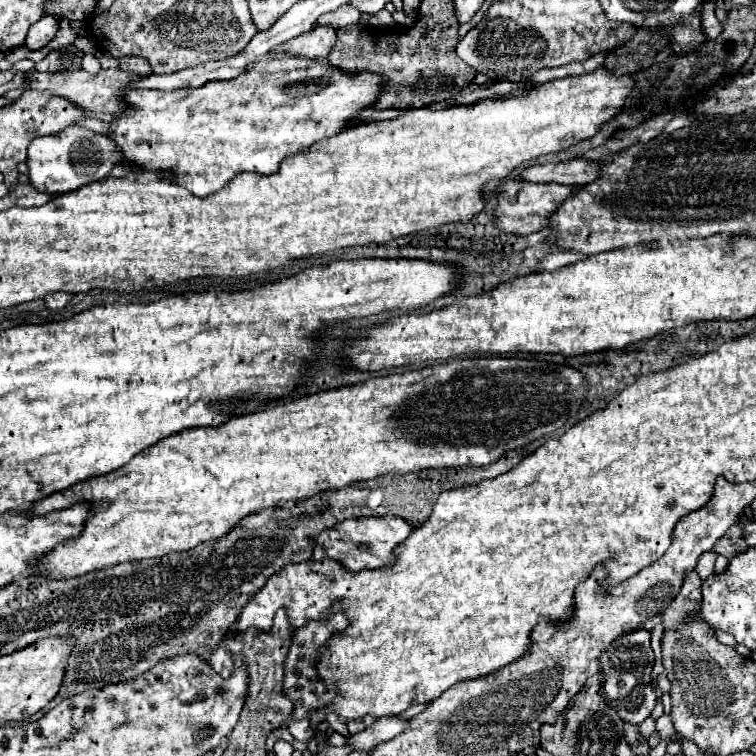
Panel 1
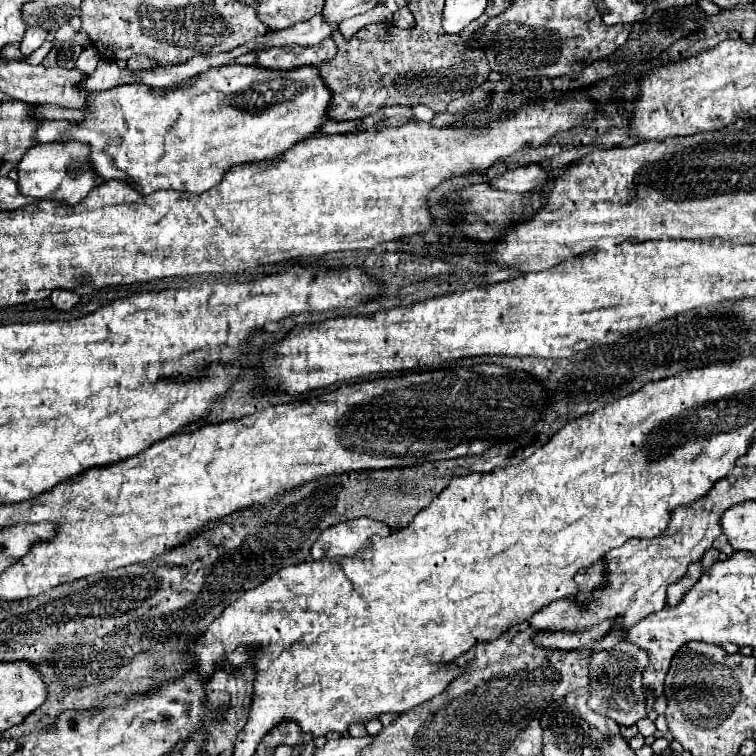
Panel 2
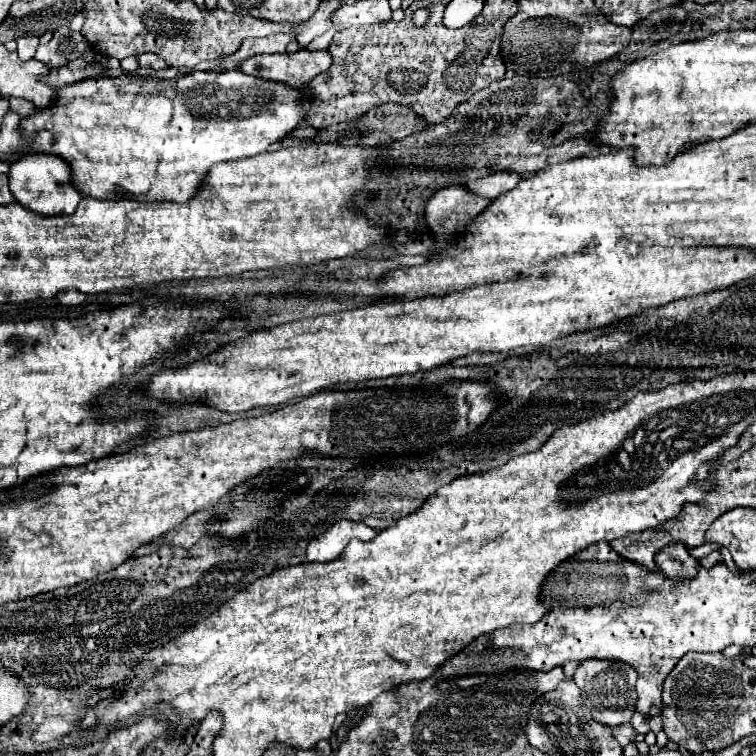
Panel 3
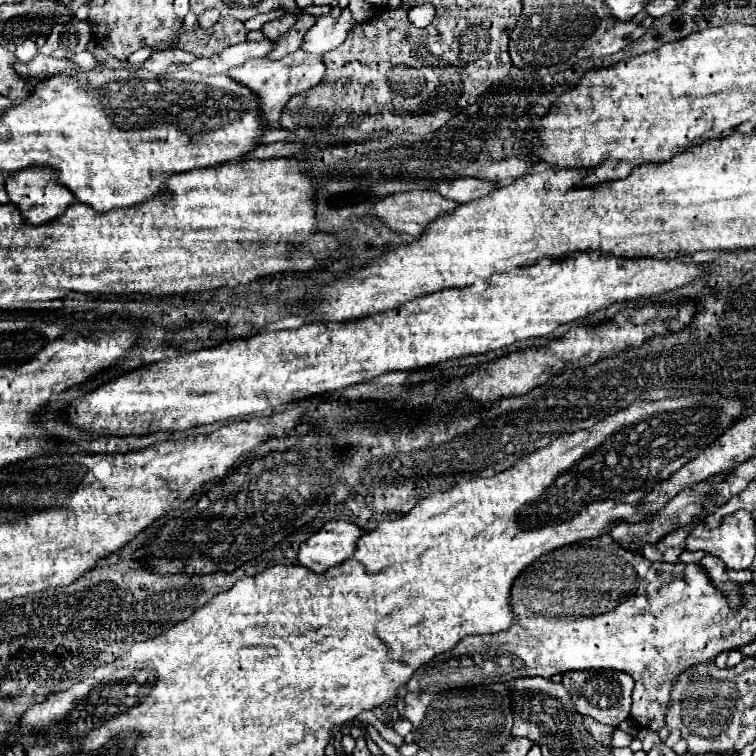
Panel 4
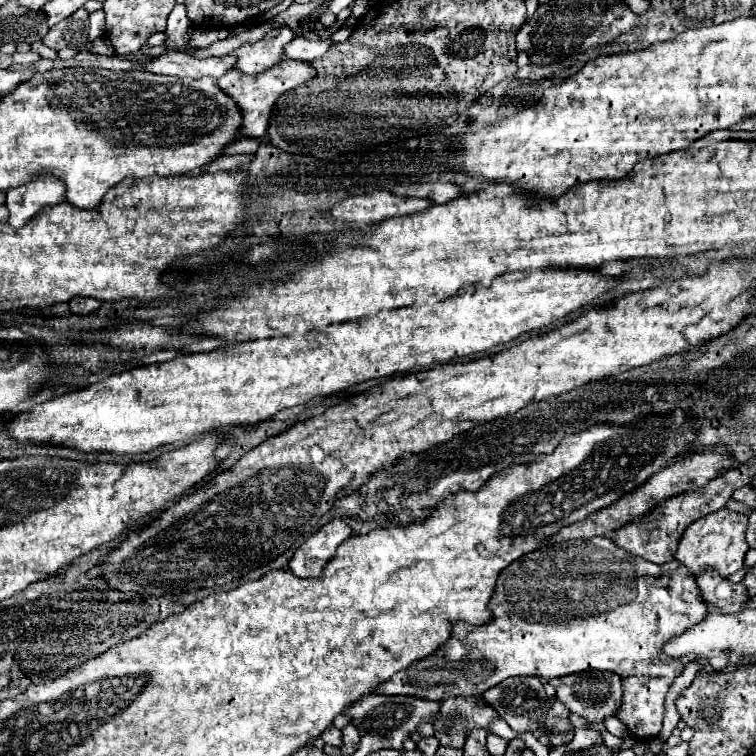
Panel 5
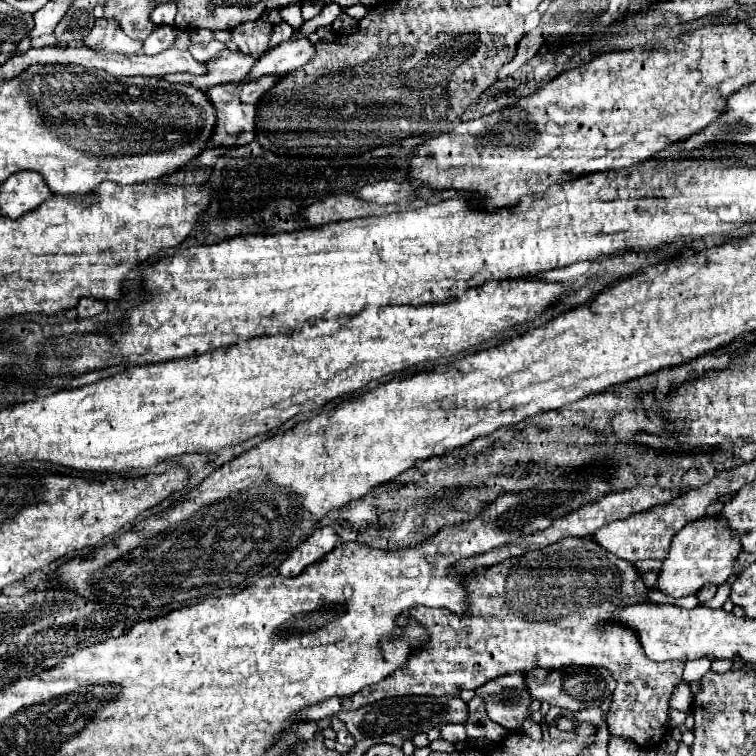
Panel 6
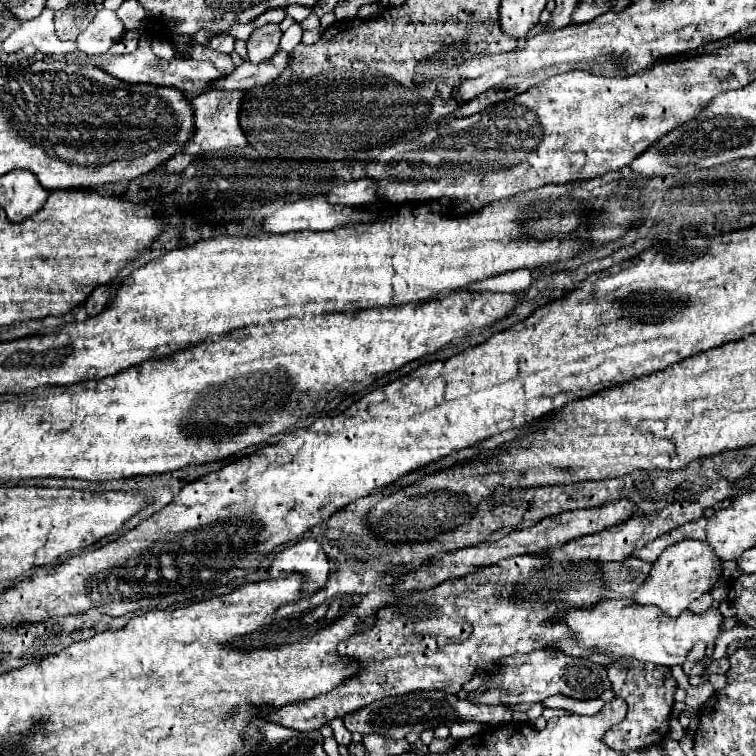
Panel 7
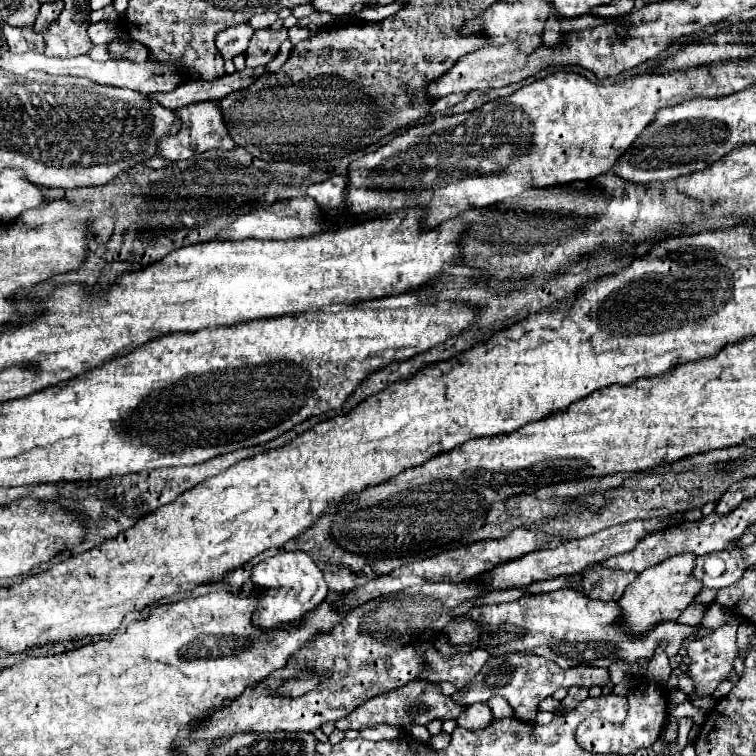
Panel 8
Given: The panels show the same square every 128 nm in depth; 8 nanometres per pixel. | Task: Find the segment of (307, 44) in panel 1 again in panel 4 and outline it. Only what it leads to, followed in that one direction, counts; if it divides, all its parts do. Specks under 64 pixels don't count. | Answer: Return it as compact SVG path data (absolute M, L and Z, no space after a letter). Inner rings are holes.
M298 50L282 60L270 60L270 58L246 60L242 66L232 68L228 74L230 74L230 78L246 84L248 88L254 88L258 92L258 96L262 96L262 108L266 108L266 120L270 120L270 124L276 124L286 102L292 96L316 86L324 78L324 72L326 72L326 64L324 64L322 56Z

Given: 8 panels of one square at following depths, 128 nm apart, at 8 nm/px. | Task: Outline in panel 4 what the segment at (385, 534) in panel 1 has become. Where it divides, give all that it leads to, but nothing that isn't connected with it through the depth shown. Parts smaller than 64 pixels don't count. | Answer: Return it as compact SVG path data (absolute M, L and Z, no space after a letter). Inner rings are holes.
M332 520L324 524L320 532L312 534L306 542L300 544L298 562L314 572L324 572L324 568L348 560L354 554L356 542L362 534L362 528L352 522Z

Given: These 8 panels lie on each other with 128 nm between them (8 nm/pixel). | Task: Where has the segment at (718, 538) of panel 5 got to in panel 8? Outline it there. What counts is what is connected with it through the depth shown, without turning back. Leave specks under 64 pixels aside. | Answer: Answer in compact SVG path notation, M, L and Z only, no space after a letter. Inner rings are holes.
M684 552L670 556L670 560L664 560L662 564L656 564L654 568L648 568L646 572L638 574L636 580L626 588L626 592L618 600L624 612L624 626L634 634L642 634L644 630L650 630L650 626L662 620L678 620L684 608L690 606L696 594L704 588L702 582L692 576L694 566L696 554L692 556L692 552Z

